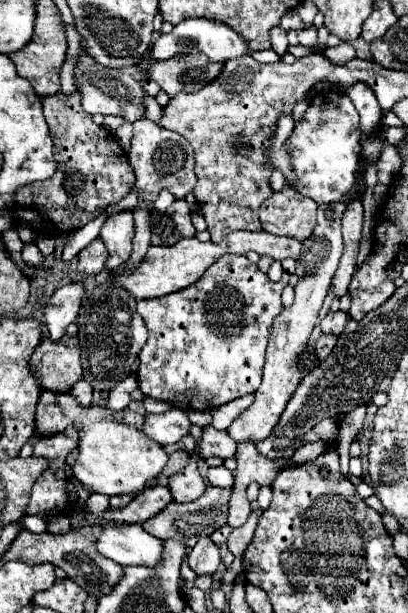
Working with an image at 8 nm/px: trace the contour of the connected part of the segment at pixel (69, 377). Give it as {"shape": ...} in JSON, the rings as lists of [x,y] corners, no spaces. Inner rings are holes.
{"shape":[[[64,336],[59,342],[43,338],[31,356],[31,372],[43,390],[69,392],[81,380],[81,345],[79,339]],[[49,360],[51,364],[45,364]],[[51,366],[51,376],[47,374]]]}

